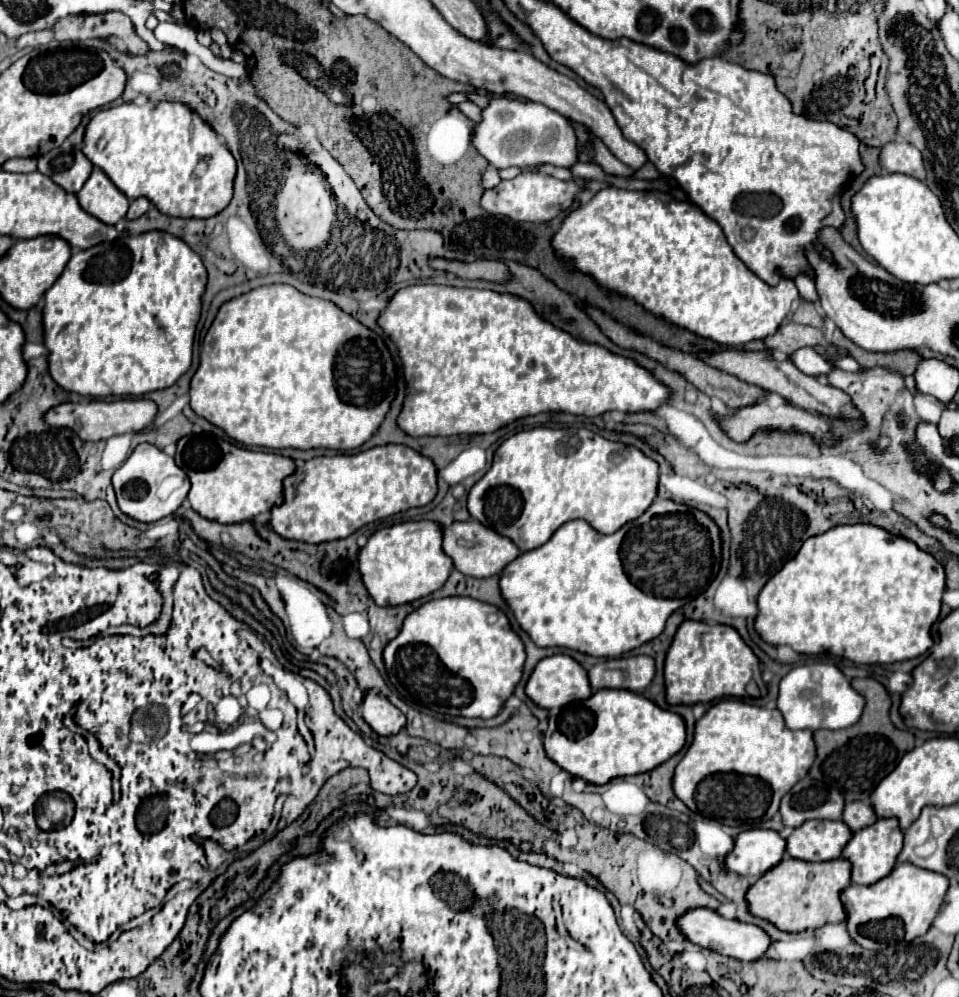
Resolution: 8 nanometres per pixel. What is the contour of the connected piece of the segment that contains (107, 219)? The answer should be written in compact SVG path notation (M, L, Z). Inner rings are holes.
M100 168L92 170L84 188L76 196L80 206L104 224L116 224L118 220L124 220L130 204L130 200L112 184L112 180Z

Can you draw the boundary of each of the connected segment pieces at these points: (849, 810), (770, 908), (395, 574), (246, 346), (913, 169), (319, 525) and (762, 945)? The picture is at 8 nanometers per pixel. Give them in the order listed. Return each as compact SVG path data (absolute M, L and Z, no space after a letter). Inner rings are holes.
M850 802L844 806L844 812L842 812L842 822L848 824L848 828L852 828L854 832L864 828L864 826L870 826L872 822L876 822L876 812L872 810L870 804L864 804L864 802Z
M784 856L780 864L762 874L746 892L748 912L756 918L772 922L778 930L802 932L814 930L828 922L838 924L846 920L840 892L850 884L850 862L844 858L828 862L806 862Z
M404 522L374 532L358 556L360 576L378 606L408 604L442 588L452 560L442 550L442 528L436 522Z
M270 284L220 306L202 342L200 366L190 386L190 408L246 446L354 450L382 424L400 380L402 364L382 336L328 300L306 296L288 284Z
M890 142L882 148L880 162L884 172L906 174L918 180L926 180L926 168L920 156L920 150L908 142Z
M386 444L358 454L318 456L284 478L282 504L272 506L268 526L286 540L310 544L340 540L374 520L426 506L436 490L432 460L402 444Z
M692 908L692 912L684 912L680 916L680 920L676 920L676 924L680 924L680 932L684 932L684 936L690 942L694 942L702 948L714 950L718 954L738 958L738 960L758 960L758 958L762 958L764 950L770 944L770 938L762 928L740 922L740 920L722 918L720 914L716 914L714 910L708 910L708 908Z

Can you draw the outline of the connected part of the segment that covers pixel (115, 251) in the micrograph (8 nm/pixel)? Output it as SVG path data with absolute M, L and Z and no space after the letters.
M146 232L146 234L140 234L140 236L122 236L114 242L104 242L104 244L98 244L98 246L92 246L88 250L76 250L72 254L72 258L68 260L62 276L54 282L54 286L44 294L44 308L42 308L42 324L44 324L44 346L48 350L48 372L52 376L52 380L56 380L58 386L62 386L64 390L68 392L76 392L76 394L82 394L82 396L94 396L94 398L106 398L106 396L142 396L142 394L148 394L148 392L154 392L154 390L162 390L162 388L168 388L172 386L192 364L192 344L194 344L194 332L196 332L196 322L200 318L200 298L202 298L202 292L204 292L204 286L206 286L206 268L200 260L198 254L194 254L180 238L172 236L172 234L166 234L166 232Z

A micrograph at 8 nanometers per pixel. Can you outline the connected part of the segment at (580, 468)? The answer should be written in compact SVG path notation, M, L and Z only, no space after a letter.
M532 428L498 446L490 470L468 492L468 512L526 552L548 542L564 522L574 518L588 520L600 534L616 532L652 504L656 486L658 464L634 446L604 440L586 428Z

